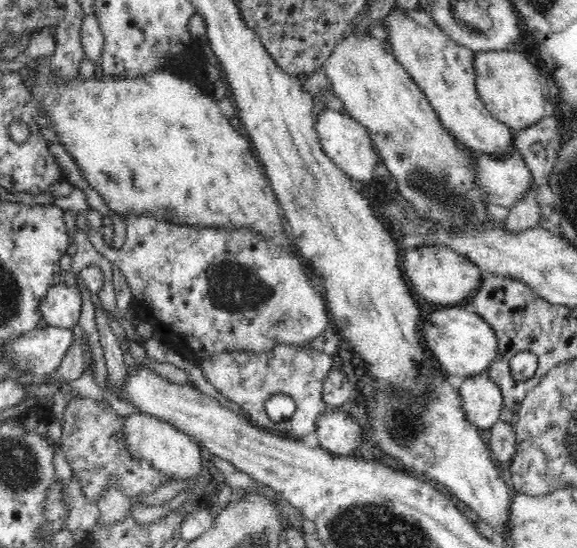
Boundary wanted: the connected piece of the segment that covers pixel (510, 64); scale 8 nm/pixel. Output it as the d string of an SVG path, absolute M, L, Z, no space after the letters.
M513 49L478 51L475 52L473 65L476 88L487 111L513 131L532 126L548 114L545 95L549 82L525 58L525 54Z

